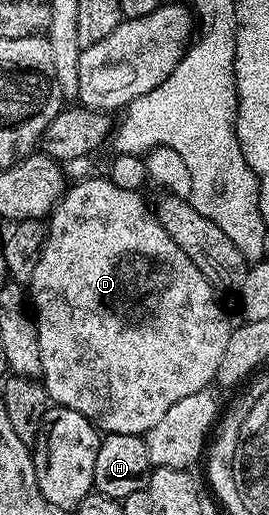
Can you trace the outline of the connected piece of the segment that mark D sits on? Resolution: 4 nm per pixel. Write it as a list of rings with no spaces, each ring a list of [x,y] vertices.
[[[84,177],[72,182],[51,212],[47,223],[47,240],[39,250],[37,269],[33,269],[29,284],[29,302],[37,325],[37,345],[41,345],[41,382],[47,388],[47,398],[52,404],[81,413],[81,417],[94,423],[100,432],[146,436],[147,431],[153,429],[153,425],[157,425],[161,417],[165,417],[167,410],[181,401],[181,397],[208,390],[216,382],[221,356],[225,354],[225,345],[229,345],[233,327],[232,324],[227,324],[227,315],[223,312],[222,305],[215,300],[215,288],[211,287],[201,270],[193,265],[193,261],[162,228],[156,212],[150,206],[147,208],[146,201],[142,199],[144,196],[137,191],[117,189],[110,178],[91,178]]]

